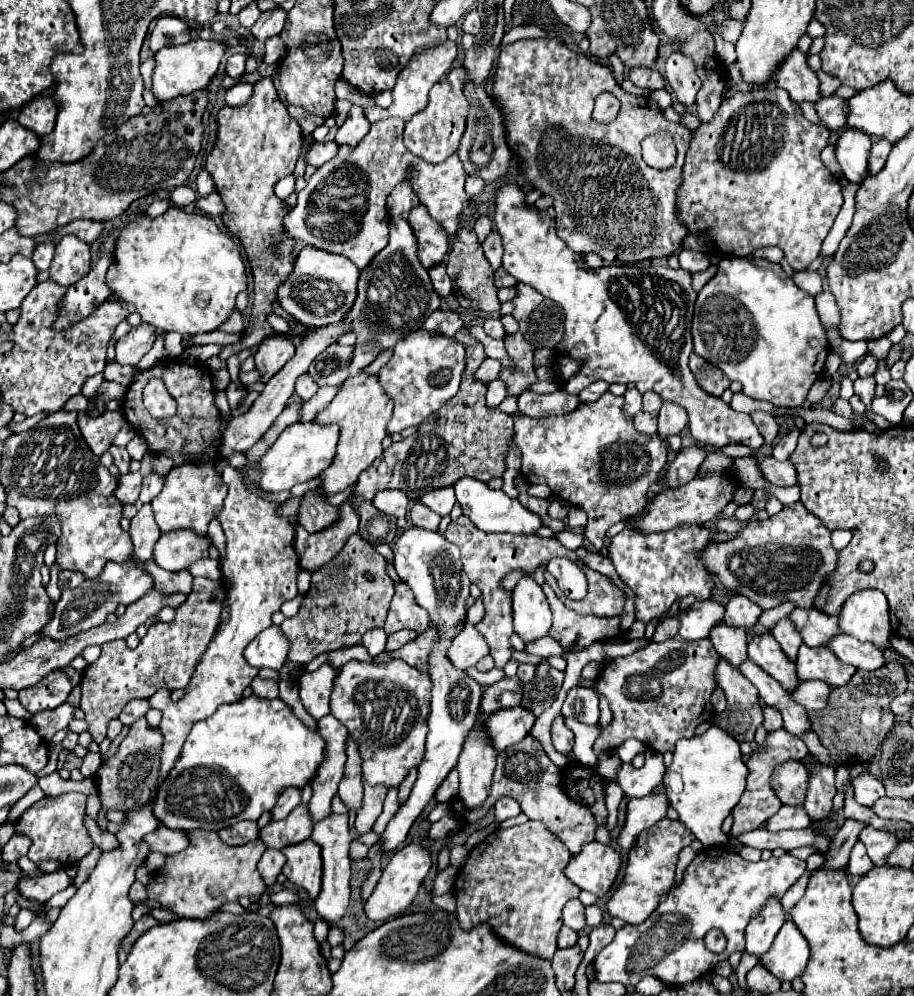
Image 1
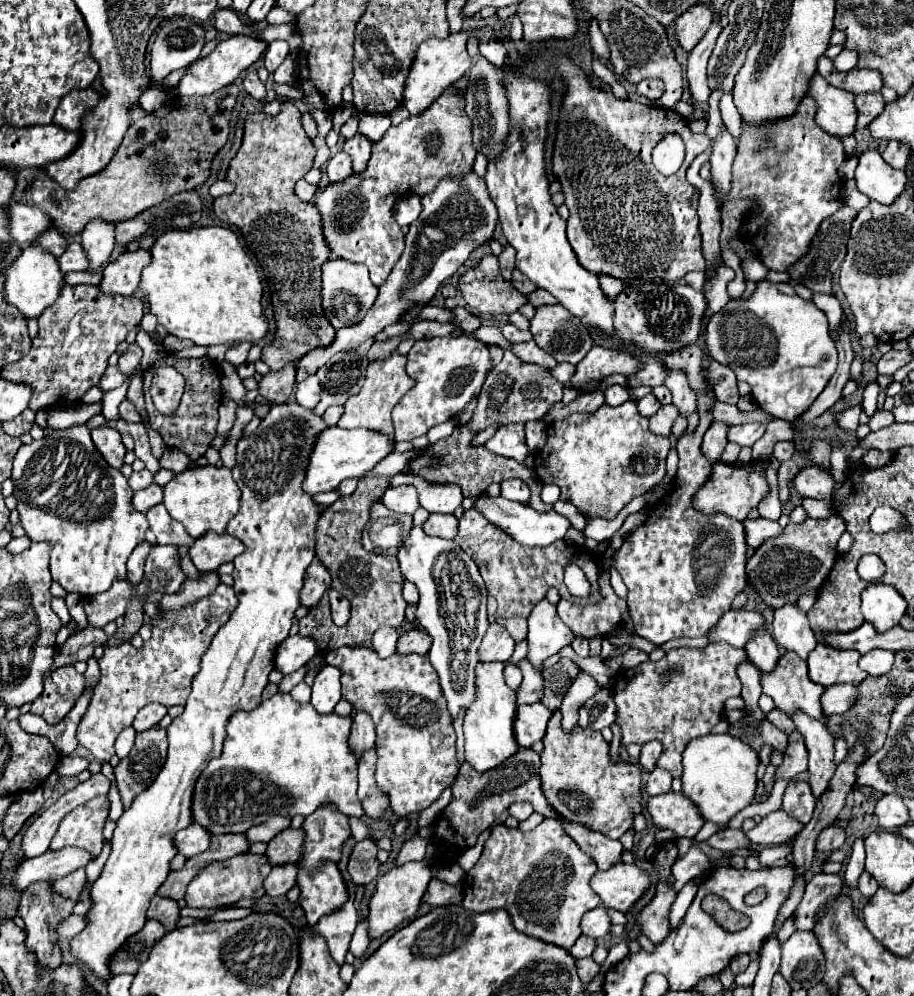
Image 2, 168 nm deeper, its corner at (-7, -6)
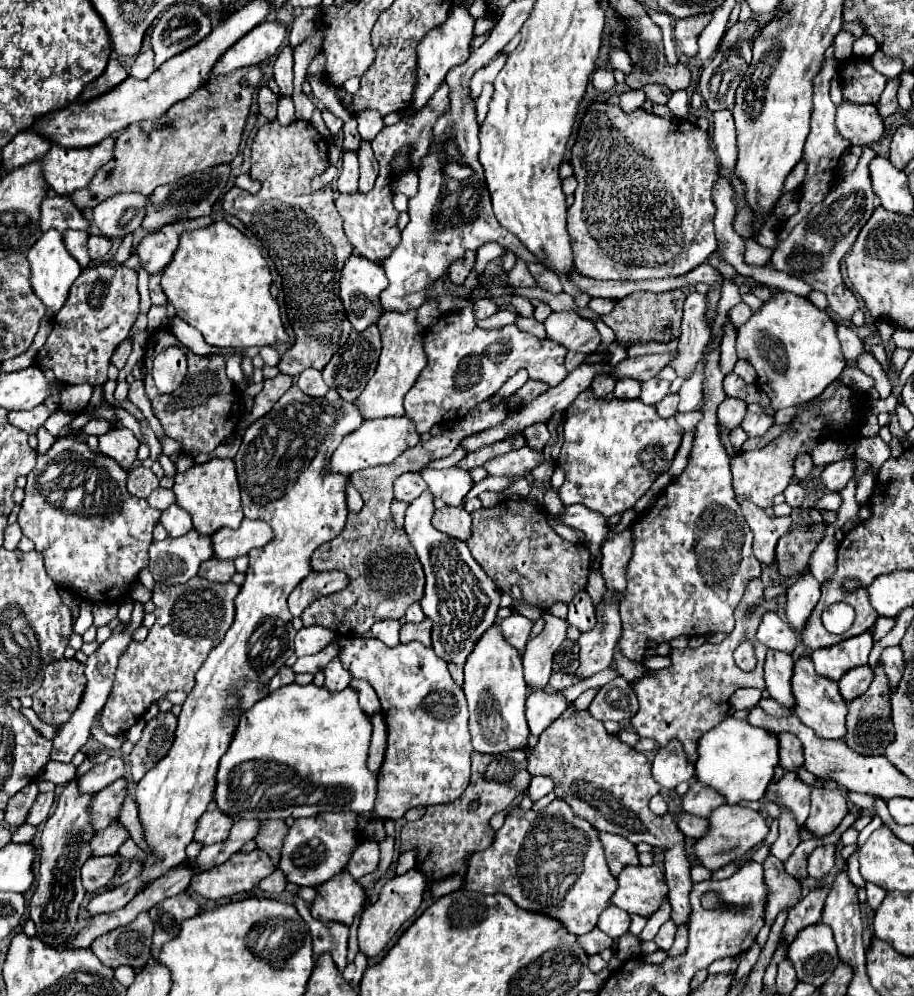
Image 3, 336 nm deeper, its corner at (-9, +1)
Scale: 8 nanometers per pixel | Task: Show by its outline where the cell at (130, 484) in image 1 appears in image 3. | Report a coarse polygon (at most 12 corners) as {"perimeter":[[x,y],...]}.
{"perimeter":[[156,488],[148,504],[166,510],[176,502],[172,490]]}

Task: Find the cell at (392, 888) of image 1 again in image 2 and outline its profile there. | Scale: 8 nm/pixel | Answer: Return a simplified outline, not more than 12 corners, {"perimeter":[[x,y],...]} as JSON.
{"perimeter":[[424,861],[380,875],[370,939],[414,919],[430,879]]}

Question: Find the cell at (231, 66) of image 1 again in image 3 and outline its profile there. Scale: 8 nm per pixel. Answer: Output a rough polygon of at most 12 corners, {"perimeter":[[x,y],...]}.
{"perimeter":[[268,86],[258,92],[260,114],[268,120],[276,118],[278,96]]}

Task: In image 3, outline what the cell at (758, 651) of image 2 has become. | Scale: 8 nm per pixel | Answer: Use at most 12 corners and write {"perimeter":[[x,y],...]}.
{"perimeter":[[768,650],[764,682],[770,698],[794,708],[794,660]]}

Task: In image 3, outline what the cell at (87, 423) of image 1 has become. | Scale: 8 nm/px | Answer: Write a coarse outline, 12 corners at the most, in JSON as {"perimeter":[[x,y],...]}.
{"perimeter":[[128,428],[100,436],[100,452],[130,470],[138,438]]}

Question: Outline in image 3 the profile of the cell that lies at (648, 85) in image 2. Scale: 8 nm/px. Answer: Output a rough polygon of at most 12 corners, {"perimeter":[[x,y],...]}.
{"perimeter":[[650,84],[644,94],[654,104],[668,104],[672,92]]}

